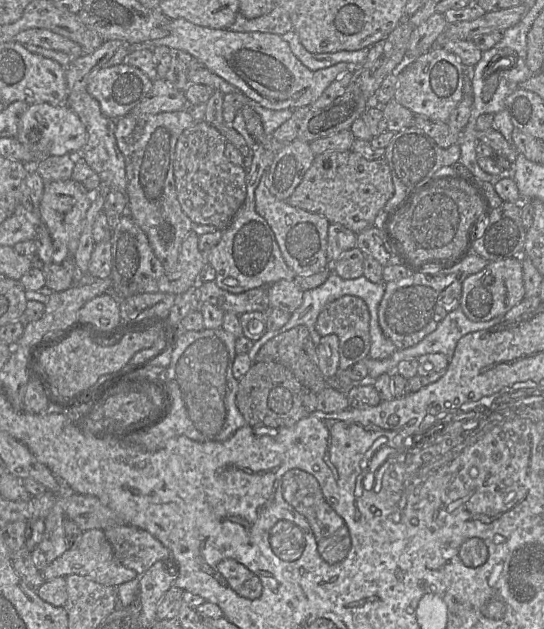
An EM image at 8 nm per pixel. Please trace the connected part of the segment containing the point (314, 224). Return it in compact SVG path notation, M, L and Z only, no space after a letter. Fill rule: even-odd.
M268 170L255 190L255 210L273 231L286 264L296 275L313 275L326 269L329 221L317 213L302 210L290 205L287 201L277 199L266 186L267 178Z

